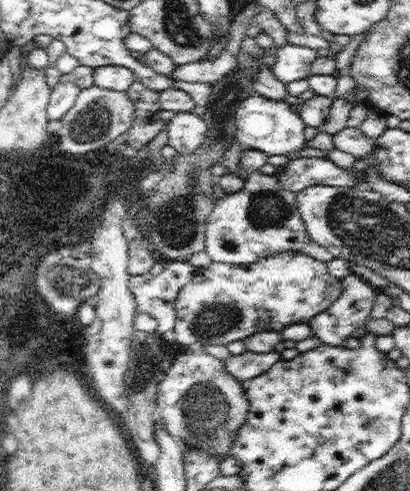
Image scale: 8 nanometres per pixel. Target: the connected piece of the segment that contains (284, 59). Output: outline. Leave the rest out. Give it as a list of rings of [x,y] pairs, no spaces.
[[[285,44],[277,50],[275,64],[271,66],[271,72],[273,72],[275,80],[279,80],[281,84],[305,80],[309,66],[315,60],[317,60],[317,50]]]

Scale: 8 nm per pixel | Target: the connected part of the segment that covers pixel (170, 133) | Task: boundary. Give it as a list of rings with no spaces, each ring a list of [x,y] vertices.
[[[177,112],[165,126],[167,146],[171,146],[177,154],[191,154],[203,142],[207,132],[207,124],[201,116],[191,112]]]

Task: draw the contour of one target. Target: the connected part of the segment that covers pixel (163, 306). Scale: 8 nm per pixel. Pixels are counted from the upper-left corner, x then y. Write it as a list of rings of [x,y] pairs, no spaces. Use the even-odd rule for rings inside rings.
[[[171,260],[163,264],[157,276],[151,276],[135,290],[137,310],[157,320],[157,334],[175,342],[175,300],[179,290],[195,276],[195,268],[187,260]]]

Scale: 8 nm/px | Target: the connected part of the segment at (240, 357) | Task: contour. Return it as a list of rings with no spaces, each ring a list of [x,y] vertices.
[[[243,352],[243,354],[229,354],[223,358],[223,366],[227,374],[231,374],[235,380],[251,380],[267,372],[275,362],[279,360],[279,352],[267,352],[267,354],[255,354],[255,352]]]

